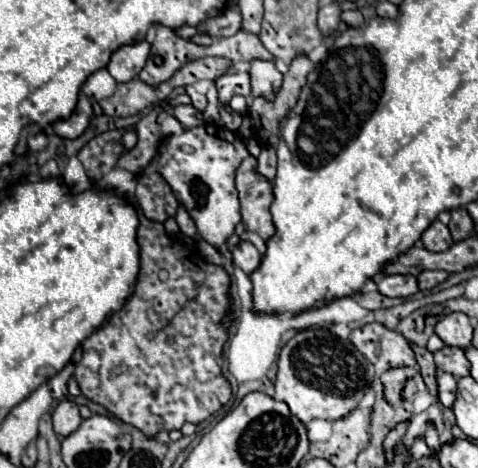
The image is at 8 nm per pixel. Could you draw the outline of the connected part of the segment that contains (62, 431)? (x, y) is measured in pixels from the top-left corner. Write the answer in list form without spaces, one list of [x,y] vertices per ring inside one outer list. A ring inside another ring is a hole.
[[[60,400],[52,412],[52,424],[54,424],[56,434],[66,438],[68,434],[72,434],[72,430],[76,430],[80,426],[80,422],[82,422],[82,418],[80,418],[76,402]]]

